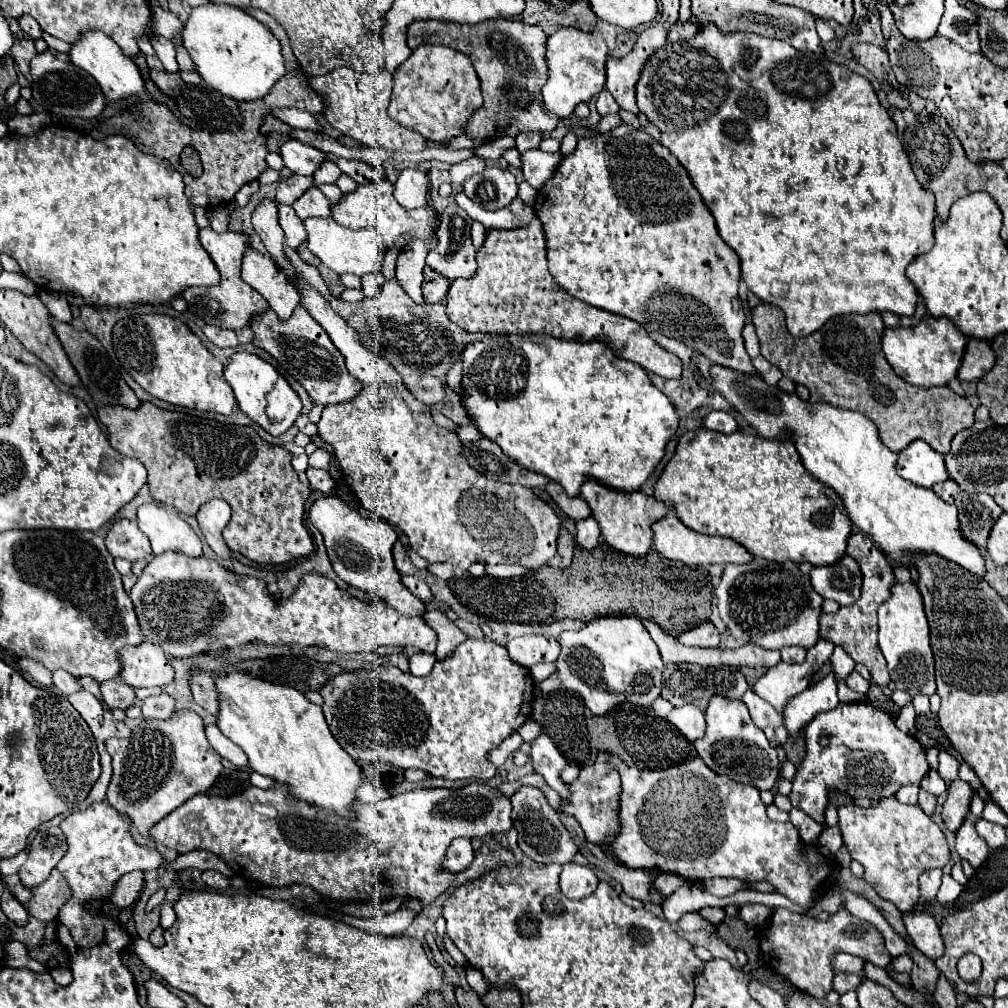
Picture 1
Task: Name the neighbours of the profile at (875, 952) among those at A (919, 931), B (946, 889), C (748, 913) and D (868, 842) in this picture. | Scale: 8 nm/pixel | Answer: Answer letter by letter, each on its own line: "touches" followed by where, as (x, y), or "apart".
A: apart
B: apart
C: touches (769, 921)
D: apart

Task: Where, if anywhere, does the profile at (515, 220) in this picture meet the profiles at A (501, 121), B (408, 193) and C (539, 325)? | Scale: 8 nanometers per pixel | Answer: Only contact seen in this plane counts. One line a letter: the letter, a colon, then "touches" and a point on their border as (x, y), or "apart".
A: apart
B: apart
C: touches (511, 228)

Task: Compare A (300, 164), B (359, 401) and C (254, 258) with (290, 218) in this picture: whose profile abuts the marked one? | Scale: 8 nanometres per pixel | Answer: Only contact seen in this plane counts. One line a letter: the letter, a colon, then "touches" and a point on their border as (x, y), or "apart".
A: apart
B: touches (280, 225)
C: apart

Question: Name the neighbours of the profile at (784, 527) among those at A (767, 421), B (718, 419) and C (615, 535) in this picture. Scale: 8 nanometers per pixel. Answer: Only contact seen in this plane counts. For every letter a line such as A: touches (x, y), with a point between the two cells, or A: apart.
A: touches (798, 451)
B: touches (720, 431)
C: touches (665, 501)

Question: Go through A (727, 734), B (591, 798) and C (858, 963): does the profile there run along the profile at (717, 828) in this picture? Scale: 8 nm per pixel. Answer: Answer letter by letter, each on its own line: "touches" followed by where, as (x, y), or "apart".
A: touches (727, 775)
B: touches (619, 798)
C: apart

